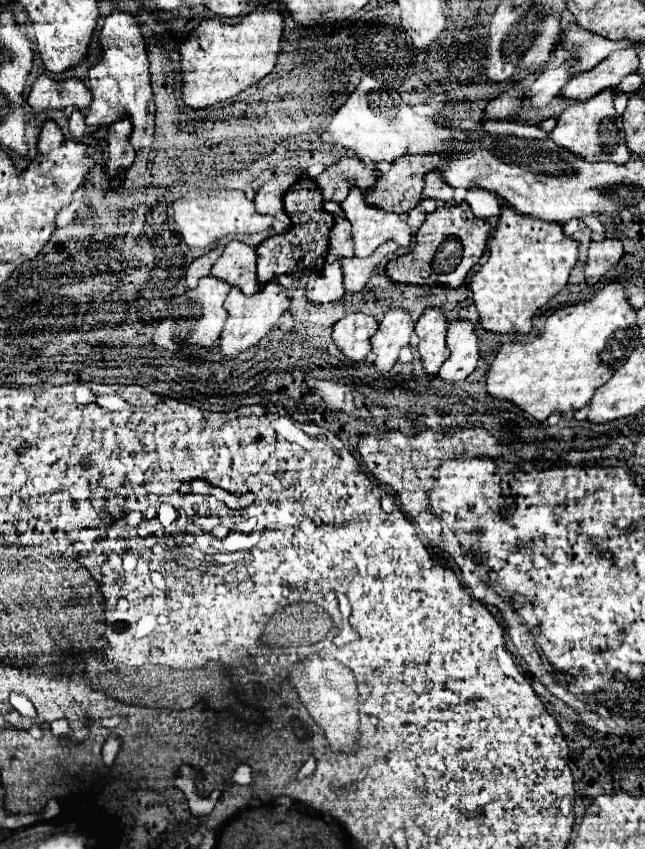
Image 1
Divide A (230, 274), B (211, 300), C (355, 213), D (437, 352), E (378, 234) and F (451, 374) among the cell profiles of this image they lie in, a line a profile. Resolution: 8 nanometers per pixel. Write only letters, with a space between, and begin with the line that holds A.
A
B
C E
D
F

